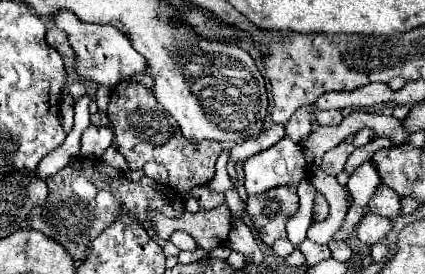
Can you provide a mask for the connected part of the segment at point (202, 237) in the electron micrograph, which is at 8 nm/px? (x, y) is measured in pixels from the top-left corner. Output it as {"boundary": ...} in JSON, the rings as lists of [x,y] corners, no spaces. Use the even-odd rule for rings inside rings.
{"boundary":[[[226,202],[212,210],[198,210],[196,214],[184,212],[180,218],[166,218],[154,210],[150,210],[148,216],[152,220],[152,228],[158,232],[160,238],[168,240],[172,232],[184,230],[194,236],[198,246],[204,250],[222,246],[228,240],[228,232],[232,228],[232,214]]]}

